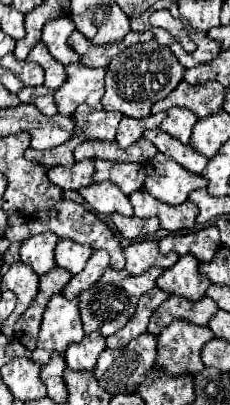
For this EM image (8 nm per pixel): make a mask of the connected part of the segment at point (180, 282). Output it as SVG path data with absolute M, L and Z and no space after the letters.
M184 255L178 263L162 273L156 285L166 293L176 293L188 301L200 301L206 289L212 285L204 275L198 273L198 261L194 255Z

